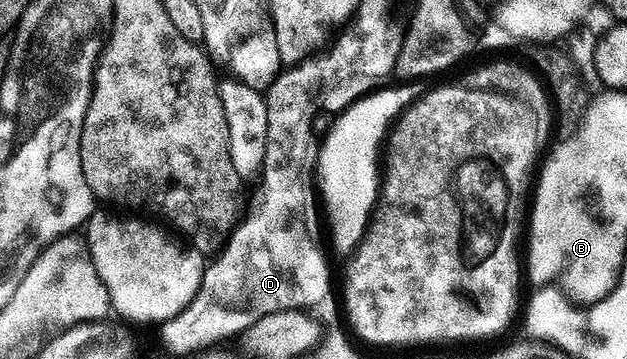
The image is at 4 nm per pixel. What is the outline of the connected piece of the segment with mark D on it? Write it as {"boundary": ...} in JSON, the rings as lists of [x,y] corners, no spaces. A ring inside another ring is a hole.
{"boundary":[[[358,27],[356,31],[351,34],[345,34],[343,31],[337,34],[337,37],[332,44],[325,51],[319,52],[317,55],[311,55],[305,61],[300,61],[291,64],[289,67],[283,68],[278,74],[278,77],[271,82],[269,89],[265,90],[264,96],[266,99],[266,110],[268,111],[268,139],[266,140],[266,150],[264,151],[264,159],[262,160],[262,167],[260,170],[260,178],[262,182],[258,185],[258,190],[254,193],[254,198],[249,198],[248,208],[245,210],[244,216],[239,220],[234,232],[230,234],[230,240],[222,246],[220,252],[213,258],[214,261],[205,266],[202,271],[202,283],[197,286],[194,294],[194,302],[187,305],[184,311],[180,311],[175,317],[174,325],[194,325],[194,333],[228,333],[232,339],[237,338],[239,334],[246,331],[250,326],[260,320],[258,313],[222,313],[222,309],[226,309],[226,305],[238,305],[238,301],[251,302],[254,301],[254,309],[273,309],[274,312],[284,311],[285,309],[299,309],[310,311],[314,308],[313,305],[318,305],[330,293],[330,261],[326,258],[328,255],[327,246],[322,246],[322,241],[318,238],[318,215],[320,219],[320,201],[316,196],[316,170],[318,167],[318,151],[320,146],[319,134],[314,134],[314,120],[317,119],[321,113],[330,113],[330,115],[337,115],[343,110],[349,108],[354,101],[359,97],[363,97],[373,90],[376,90],[385,82],[385,77],[388,78],[393,74],[394,64],[396,63],[396,55],[398,49],[382,49],[382,41],[380,35],[374,41],[376,35],[366,37],[366,29]]]}

